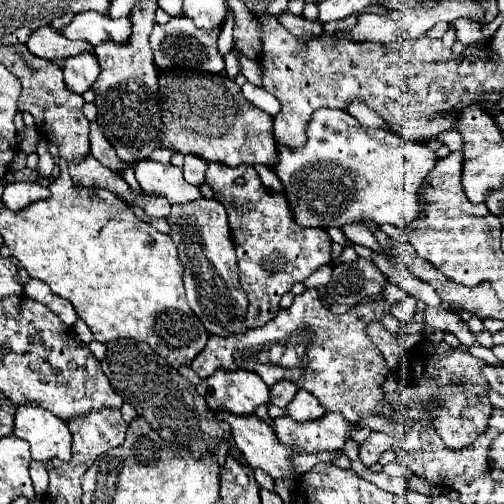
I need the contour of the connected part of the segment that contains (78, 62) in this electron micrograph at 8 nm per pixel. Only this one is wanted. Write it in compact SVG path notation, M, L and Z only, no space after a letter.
M82 52L78 56L66 58L62 72L64 72L66 86L76 94L84 94L86 90L92 88L94 80L98 78L100 66L98 66L98 60L94 54Z

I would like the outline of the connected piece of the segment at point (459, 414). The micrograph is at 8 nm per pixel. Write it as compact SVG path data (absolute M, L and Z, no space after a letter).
M444 341L418 343L401 363L401 376L398 380L397 392L409 387L409 397L430 409L430 418L434 422L436 432L450 448L462 448L476 440L490 418L490 400L488 400L488 382L482 378L484 362L468 354L466 346L450 348Z

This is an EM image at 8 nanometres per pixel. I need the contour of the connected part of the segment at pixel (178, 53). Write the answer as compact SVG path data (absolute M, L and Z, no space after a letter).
M186 16L172 18L168 24L156 24L150 34L156 66L160 70L162 68L192 68L192 70L204 70L204 72L220 72L224 68L224 58L218 52L218 44L216 44L220 32L222 30L218 28L214 28L212 32L202 32Z

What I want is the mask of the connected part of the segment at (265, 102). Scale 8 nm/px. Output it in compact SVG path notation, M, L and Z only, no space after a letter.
M246 82L246 84L242 86L242 90L244 90L246 100L250 100L250 102L252 102L252 104L256 104L258 108L266 110L272 118L280 112L280 102L278 102L270 92L266 92L264 88L258 88L258 86L254 86L254 84Z

